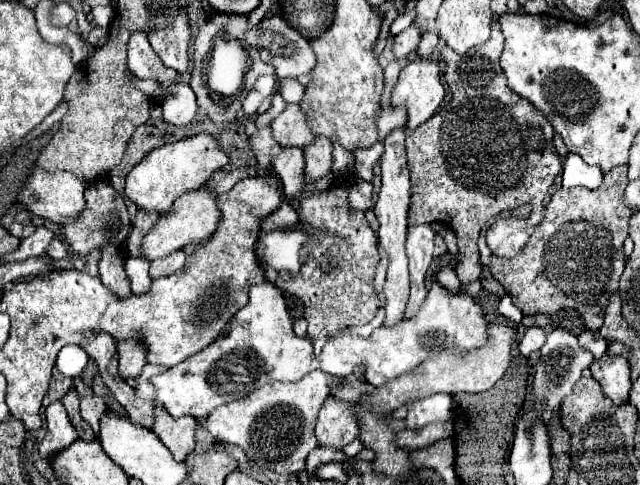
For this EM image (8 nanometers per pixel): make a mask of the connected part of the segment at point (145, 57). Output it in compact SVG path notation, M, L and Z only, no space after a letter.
M136 32L130 38L130 62L128 68L132 70L134 76L138 78L148 78L156 80L162 86L170 86L180 80L180 74L168 66L162 64L158 54L152 50L148 38L144 32Z

